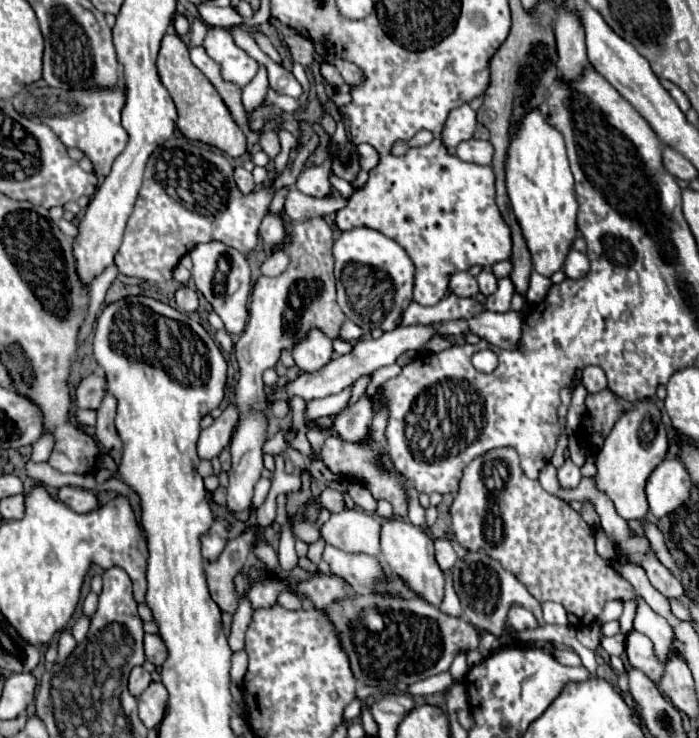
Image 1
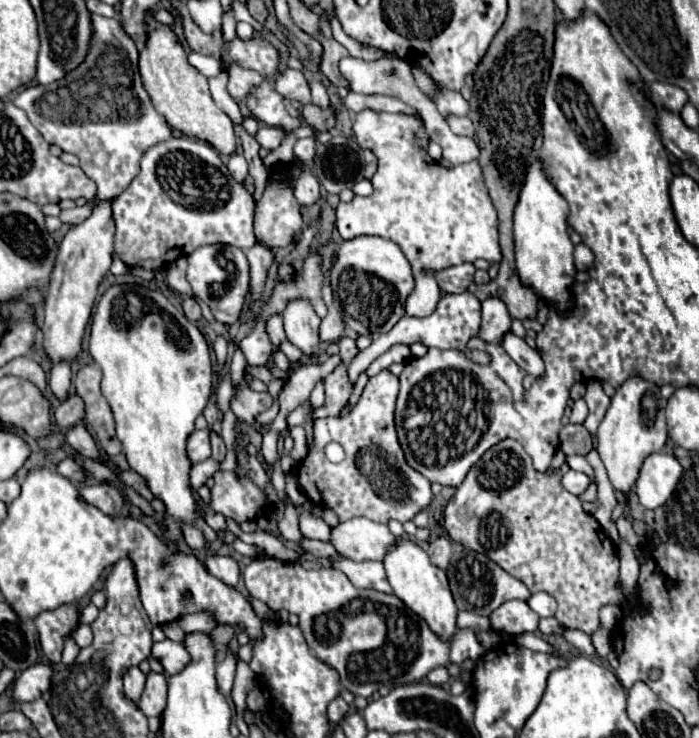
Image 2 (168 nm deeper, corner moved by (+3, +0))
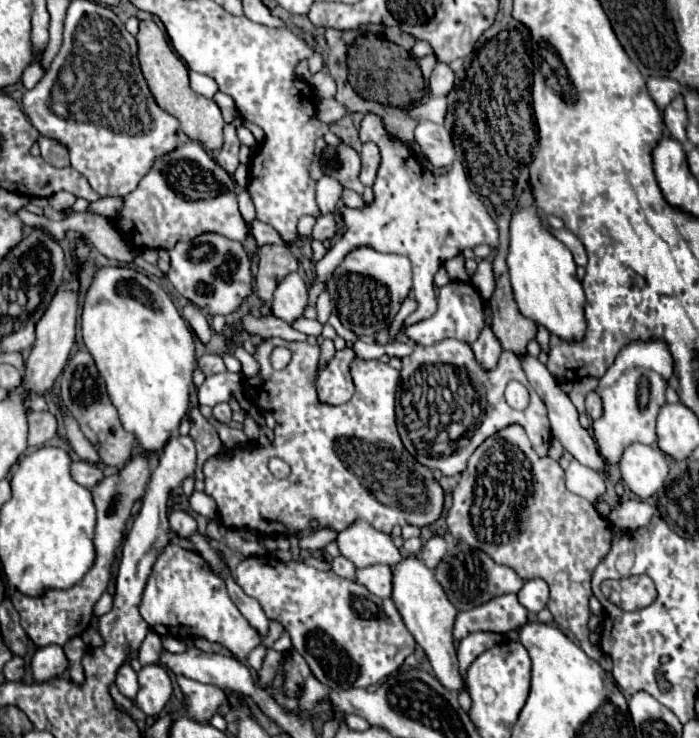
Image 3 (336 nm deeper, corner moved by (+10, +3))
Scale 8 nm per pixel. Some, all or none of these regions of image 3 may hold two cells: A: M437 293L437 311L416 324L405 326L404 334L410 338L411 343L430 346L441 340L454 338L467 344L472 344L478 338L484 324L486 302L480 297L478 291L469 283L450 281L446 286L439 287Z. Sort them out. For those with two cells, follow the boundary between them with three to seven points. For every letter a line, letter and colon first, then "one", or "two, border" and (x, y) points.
A: one

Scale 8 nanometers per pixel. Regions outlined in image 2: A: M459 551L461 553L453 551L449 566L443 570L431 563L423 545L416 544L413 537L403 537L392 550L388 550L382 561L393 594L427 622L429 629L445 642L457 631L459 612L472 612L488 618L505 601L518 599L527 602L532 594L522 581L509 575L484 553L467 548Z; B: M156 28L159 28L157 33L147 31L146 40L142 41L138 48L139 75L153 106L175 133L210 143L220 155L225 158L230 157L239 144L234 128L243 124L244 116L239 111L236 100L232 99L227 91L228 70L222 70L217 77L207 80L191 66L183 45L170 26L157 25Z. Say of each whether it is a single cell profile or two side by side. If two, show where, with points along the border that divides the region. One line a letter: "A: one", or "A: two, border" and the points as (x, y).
A: two, border (446, 570), (445, 573), (452, 599), (460, 611)
B: two, border (208, 80), (207, 84), (212, 100), (230, 118), (235, 126)

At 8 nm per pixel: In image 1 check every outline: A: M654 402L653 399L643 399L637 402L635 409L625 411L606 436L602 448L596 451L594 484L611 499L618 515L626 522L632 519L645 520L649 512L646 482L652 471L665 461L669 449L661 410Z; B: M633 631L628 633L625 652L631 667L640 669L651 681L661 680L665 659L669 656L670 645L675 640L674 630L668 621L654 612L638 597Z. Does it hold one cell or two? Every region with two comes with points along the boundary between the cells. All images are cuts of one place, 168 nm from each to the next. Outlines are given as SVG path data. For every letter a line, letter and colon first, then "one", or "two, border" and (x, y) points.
A: one
B: two, border (633, 630), (636, 629), (647, 636), (652, 643), (653, 654), (663, 661)

